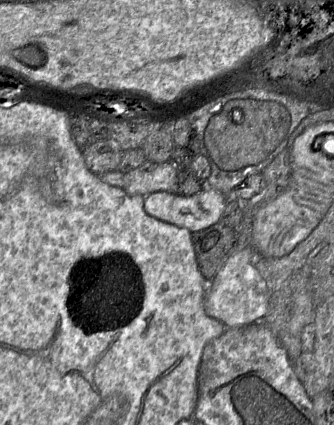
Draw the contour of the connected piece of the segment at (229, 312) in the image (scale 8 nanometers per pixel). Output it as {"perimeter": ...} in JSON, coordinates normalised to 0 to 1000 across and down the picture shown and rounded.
{"perimeter":[[[737,581],[719,591],[701,591],[635,656],[632,680],[620,687],[611,706],[611,727],[623,744],[659,755],[677,772],[710,772],[778,758],[802,736],[805,701],[799,685],[772,685],[763,675],[743,671],[725,659],[725,638],[751,619],[766,626],[766,602],[749,581]]]}

